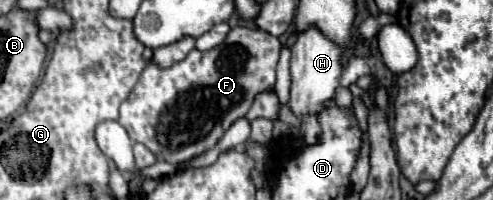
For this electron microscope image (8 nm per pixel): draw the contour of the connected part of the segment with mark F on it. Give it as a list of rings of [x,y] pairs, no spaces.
[[[235,26],[221,46],[215,46],[207,52],[191,50],[189,56],[177,66],[171,68],[157,68],[153,62],[147,64],[143,70],[137,86],[131,90],[129,98],[121,104],[119,110],[119,124],[127,130],[129,138],[147,146],[157,160],[169,164],[183,164],[201,152],[213,148],[223,132],[239,118],[243,118],[259,92],[273,90],[275,86],[275,68],[279,60],[279,38],[245,26]]]

